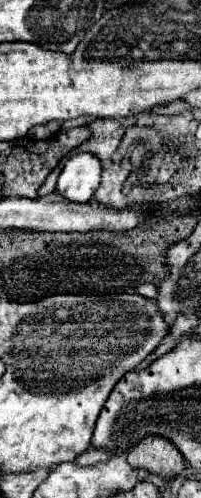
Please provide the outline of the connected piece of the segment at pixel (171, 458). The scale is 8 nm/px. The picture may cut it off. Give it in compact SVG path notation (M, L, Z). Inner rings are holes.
M144 438L132 450L128 450L128 462L134 468L146 468L164 478L172 478L184 472L184 456L166 438Z

